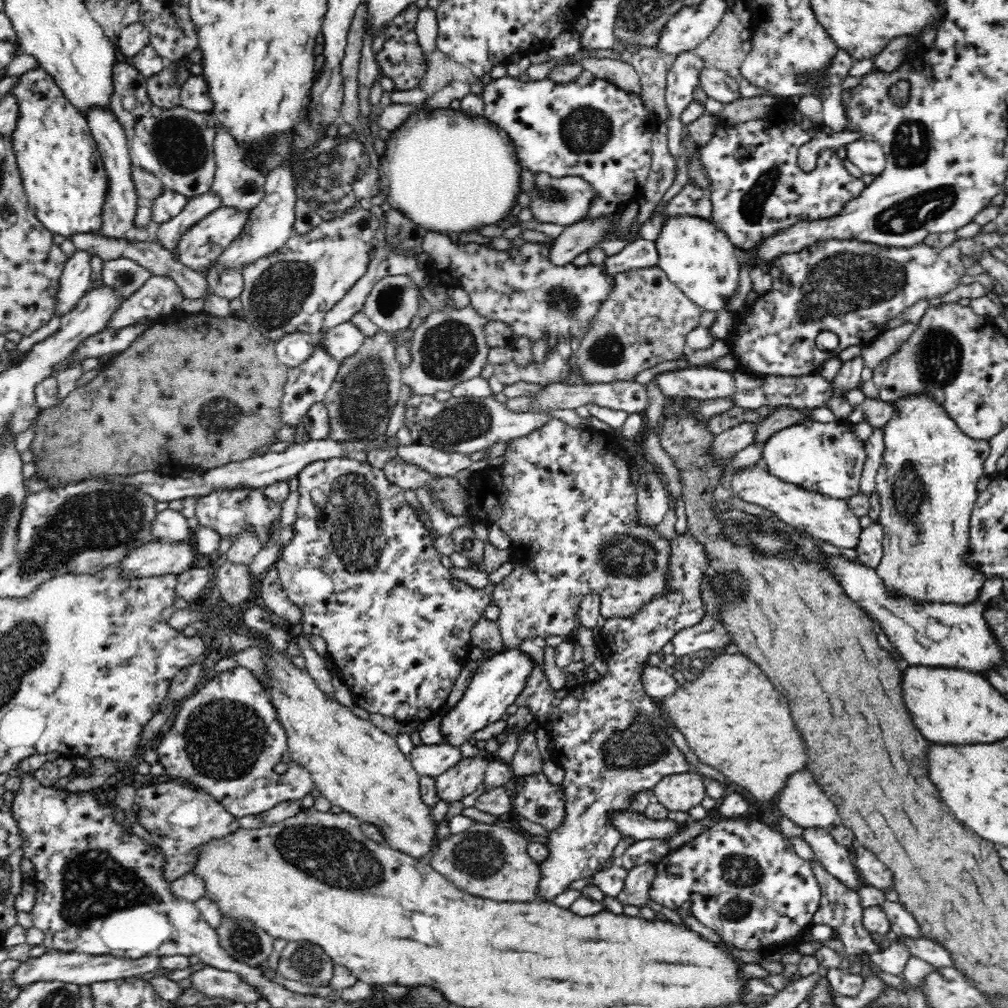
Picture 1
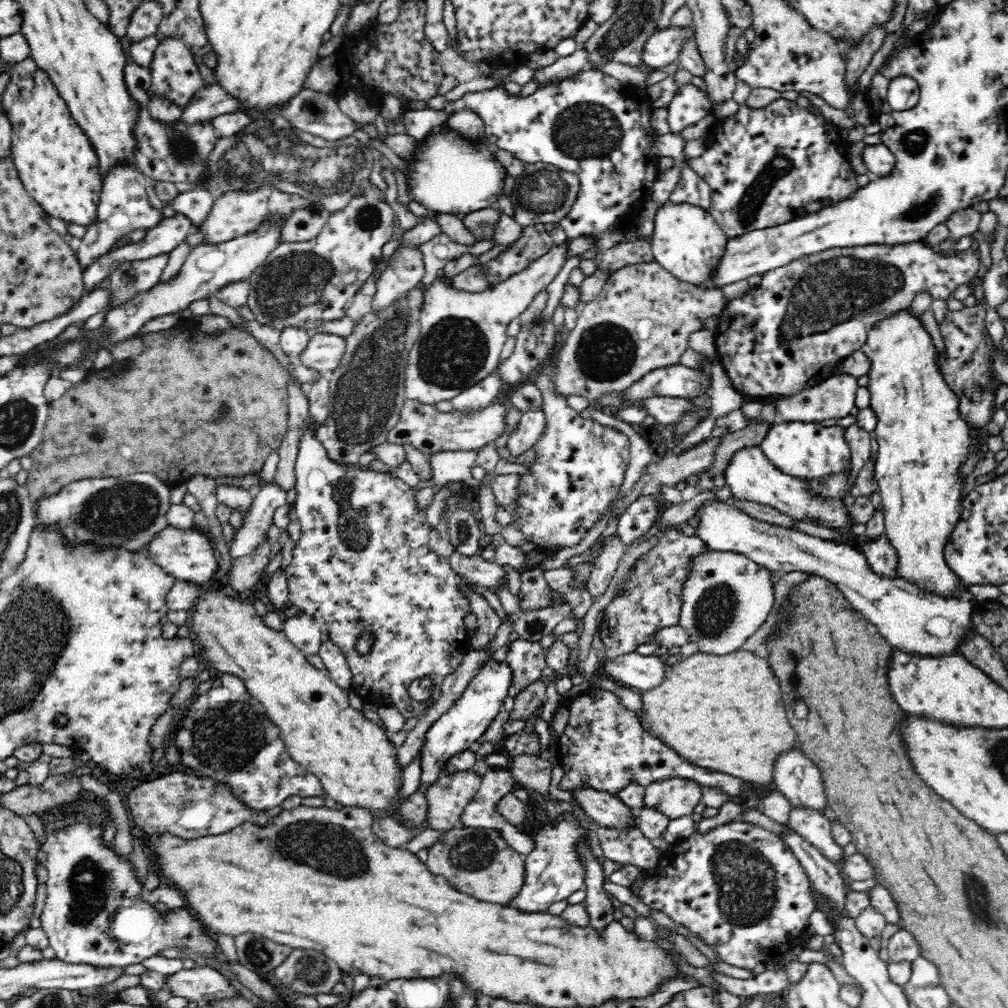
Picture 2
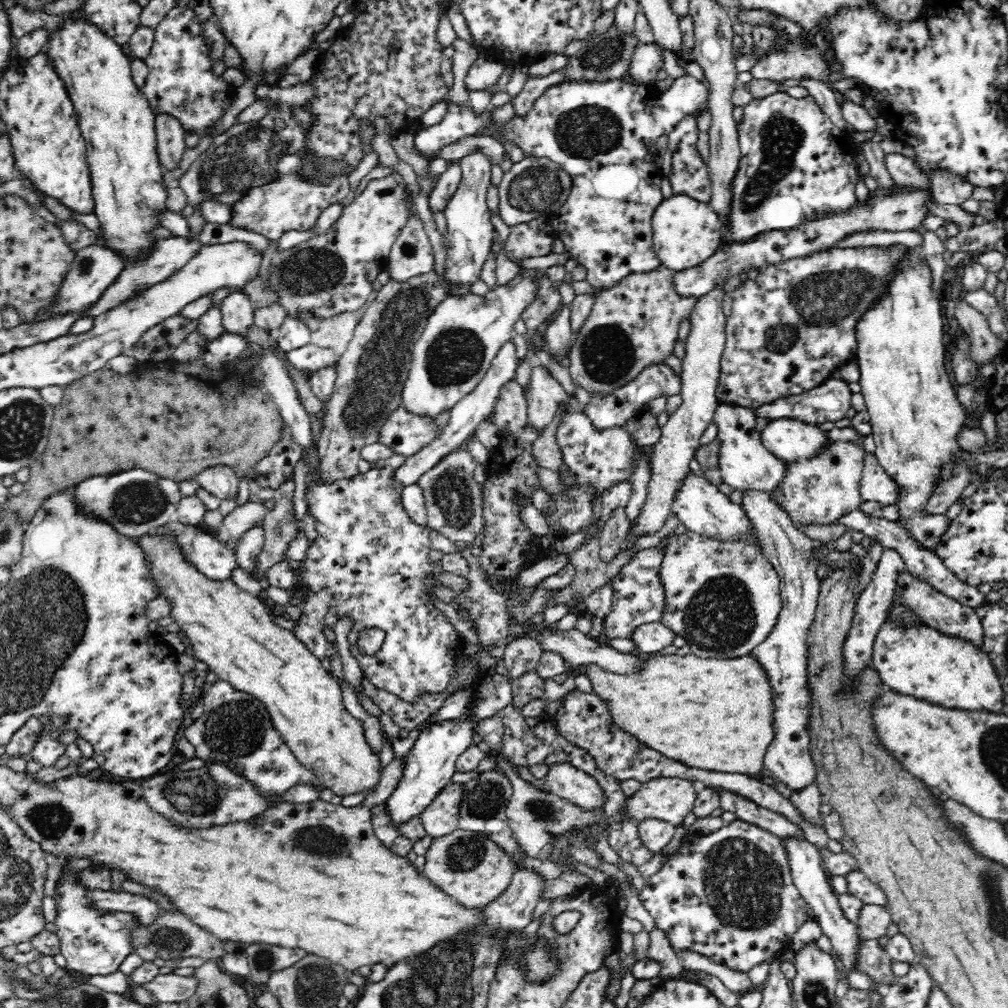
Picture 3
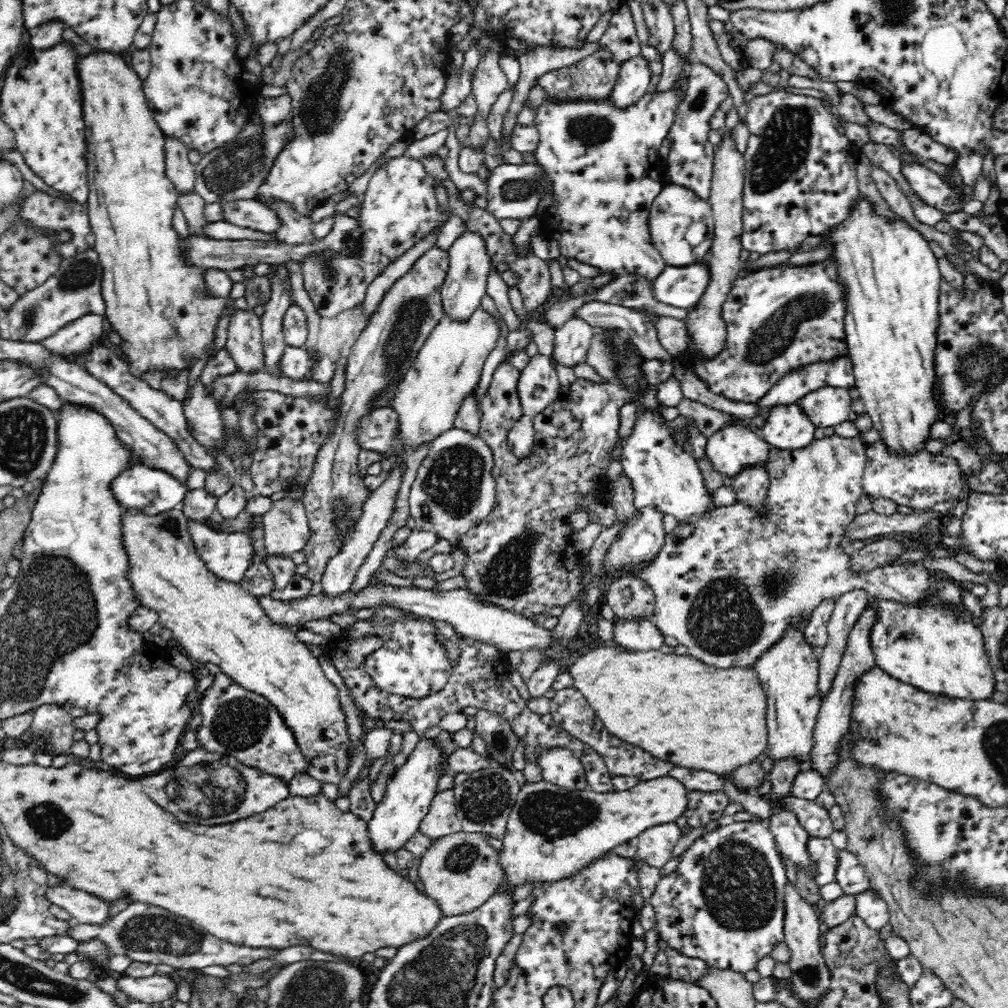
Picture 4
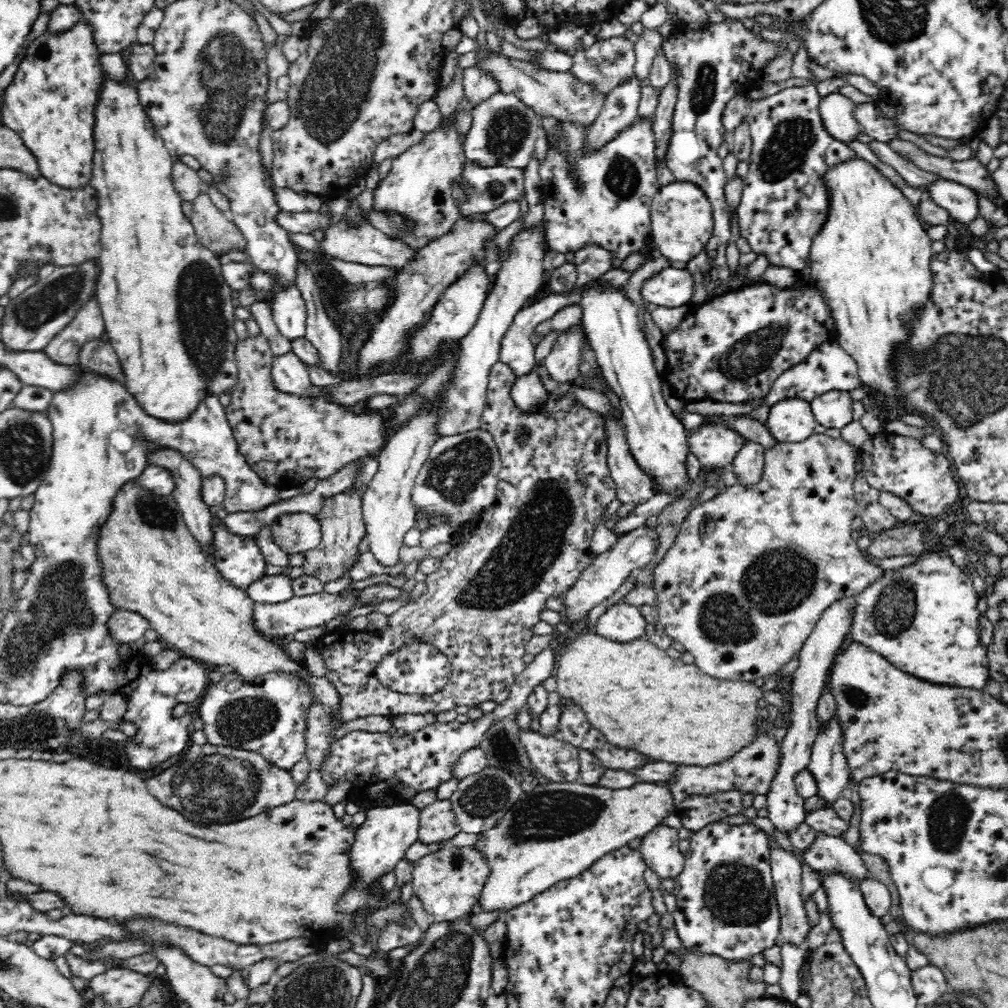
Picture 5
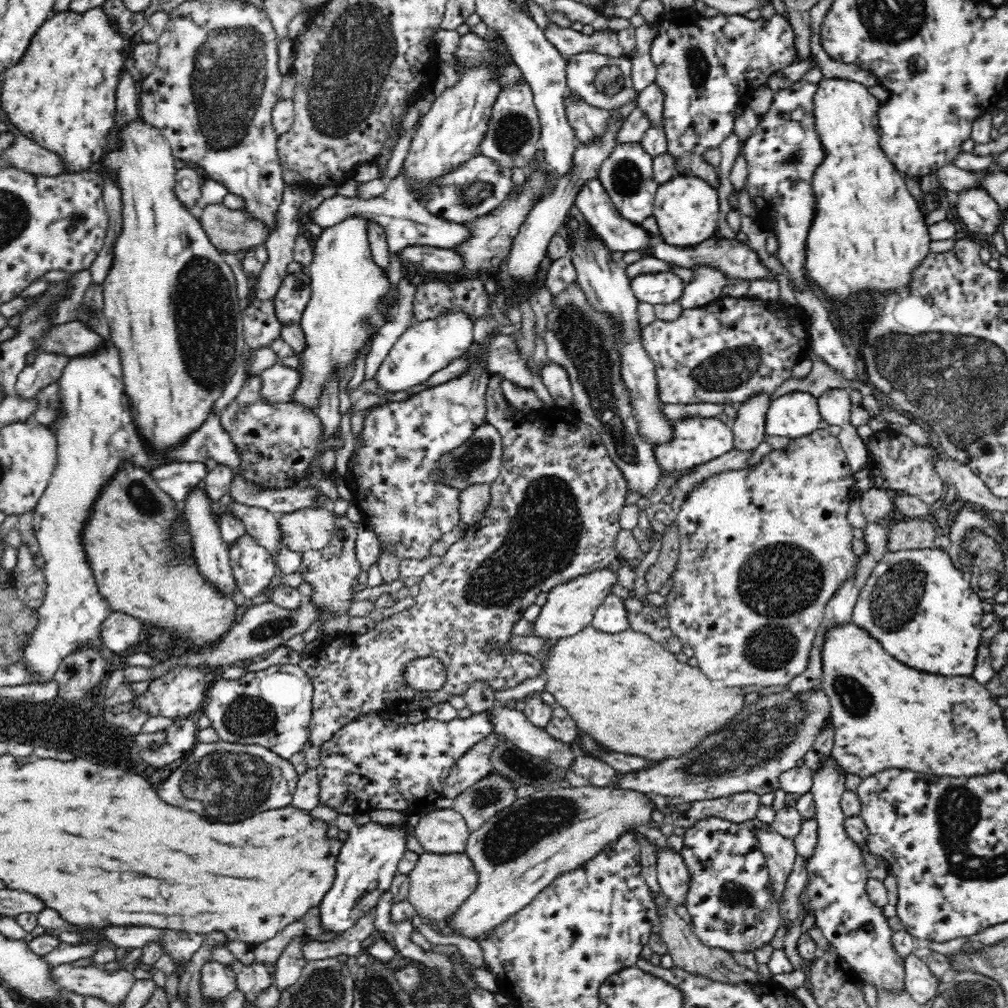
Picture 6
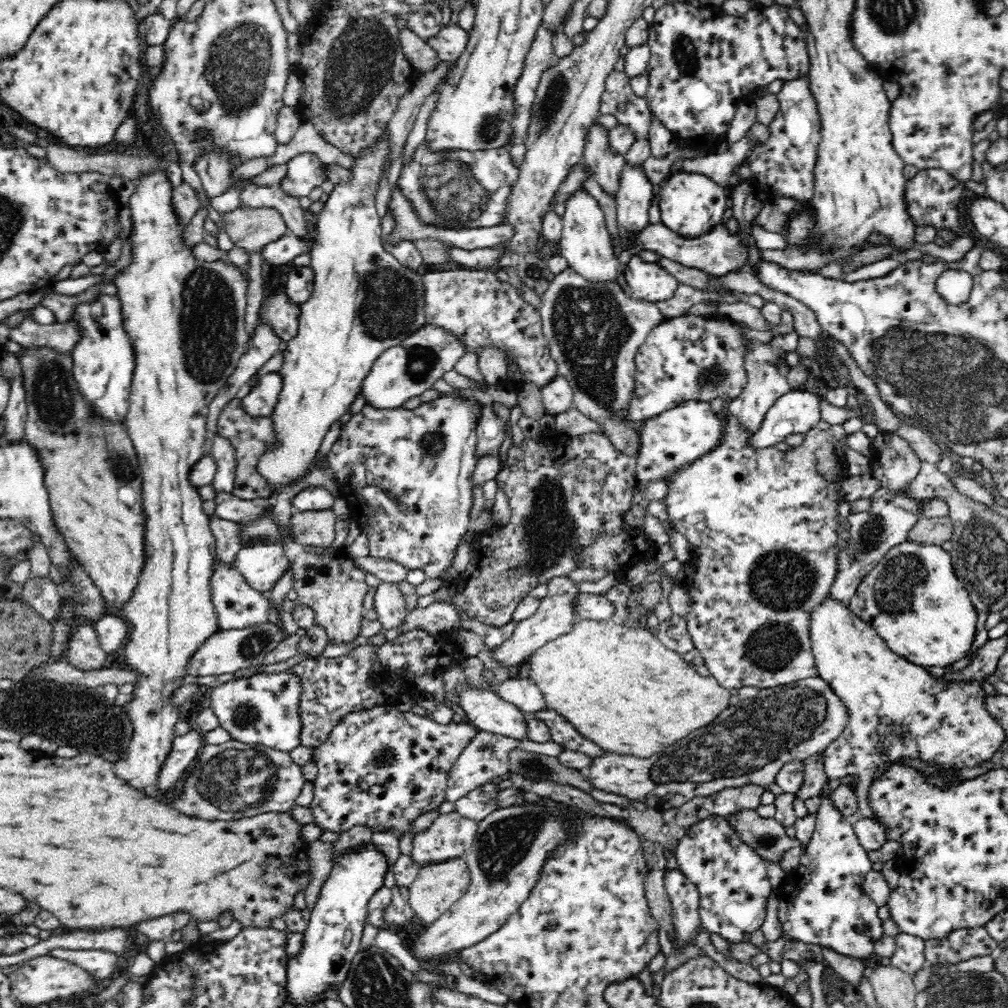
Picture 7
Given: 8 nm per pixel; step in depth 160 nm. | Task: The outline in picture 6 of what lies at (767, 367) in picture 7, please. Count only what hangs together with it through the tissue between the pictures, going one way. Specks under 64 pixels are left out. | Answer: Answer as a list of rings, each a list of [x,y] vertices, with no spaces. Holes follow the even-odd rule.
[[[760,391],[740,402],[734,421],[729,422],[735,447],[755,450],[765,440],[765,420],[772,402],[772,393]]]

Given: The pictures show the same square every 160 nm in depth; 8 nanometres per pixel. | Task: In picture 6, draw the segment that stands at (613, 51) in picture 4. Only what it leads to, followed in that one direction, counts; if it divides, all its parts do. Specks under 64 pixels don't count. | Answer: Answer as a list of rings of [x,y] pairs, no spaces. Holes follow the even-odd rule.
[[[580,52],[567,59],[567,83],[570,92],[581,96],[582,99],[594,108],[617,110],[624,104],[630,104],[638,98],[638,91],[633,87],[631,79],[631,59],[628,56],[612,58],[600,52]]]

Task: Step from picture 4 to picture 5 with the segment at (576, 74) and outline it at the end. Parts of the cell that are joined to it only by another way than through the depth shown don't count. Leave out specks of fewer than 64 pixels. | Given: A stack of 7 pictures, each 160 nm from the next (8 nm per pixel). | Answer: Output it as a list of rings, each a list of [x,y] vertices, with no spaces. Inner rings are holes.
[[[477,44],[467,57],[476,59],[474,68],[492,76],[498,82],[500,91],[518,95],[526,105],[530,105],[542,117],[554,115],[562,122],[575,124],[587,131],[604,108],[605,97],[599,94],[595,86],[582,84],[570,74],[569,70],[566,72],[536,70],[528,61],[510,58],[504,53],[494,52],[492,48],[488,46],[484,48],[480,44]]]

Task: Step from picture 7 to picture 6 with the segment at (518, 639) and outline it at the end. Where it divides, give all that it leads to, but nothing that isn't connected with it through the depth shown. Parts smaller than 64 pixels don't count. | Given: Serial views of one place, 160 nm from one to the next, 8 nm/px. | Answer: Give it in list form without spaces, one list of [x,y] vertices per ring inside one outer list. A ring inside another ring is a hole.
[[[607,567],[553,586],[548,591],[546,603],[541,607],[538,618],[532,621],[532,636],[553,643],[590,625],[595,608],[599,607],[604,597],[611,592],[612,584],[616,584],[616,578],[617,573]]]

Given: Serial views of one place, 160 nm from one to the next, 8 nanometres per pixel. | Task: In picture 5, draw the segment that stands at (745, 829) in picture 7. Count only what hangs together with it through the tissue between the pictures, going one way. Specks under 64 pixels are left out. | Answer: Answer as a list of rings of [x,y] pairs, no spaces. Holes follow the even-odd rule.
[[[775,845],[770,846],[769,865],[775,899],[781,916],[779,936],[782,937],[783,942],[791,942],[794,944],[798,943],[802,945],[806,933],[811,929],[804,904],[800,896],[802,862],[796,858],[796,852],[794,852],[794,850],[786,850],[786,848],[780,848]]]

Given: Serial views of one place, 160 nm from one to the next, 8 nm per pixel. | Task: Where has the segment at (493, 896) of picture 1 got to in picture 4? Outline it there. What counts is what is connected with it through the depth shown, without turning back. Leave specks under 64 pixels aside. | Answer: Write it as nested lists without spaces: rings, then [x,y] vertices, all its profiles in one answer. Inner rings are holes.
[[[460,831],[434,840],[431,848],[421,856],[418,866],[423,894],[435,902],[444,917],[460,916],[480,908],[502,884],[503,870],[497,864],[497,854],[480,832]]]

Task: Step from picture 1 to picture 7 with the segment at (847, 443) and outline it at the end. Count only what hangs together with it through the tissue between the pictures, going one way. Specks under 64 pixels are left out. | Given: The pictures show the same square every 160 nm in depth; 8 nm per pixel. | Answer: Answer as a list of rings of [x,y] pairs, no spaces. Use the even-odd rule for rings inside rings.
[[[793,388],[768,409],[750,443],[756,447],[775,446],[790,434],[808,432],[820,419],[817,395]]]

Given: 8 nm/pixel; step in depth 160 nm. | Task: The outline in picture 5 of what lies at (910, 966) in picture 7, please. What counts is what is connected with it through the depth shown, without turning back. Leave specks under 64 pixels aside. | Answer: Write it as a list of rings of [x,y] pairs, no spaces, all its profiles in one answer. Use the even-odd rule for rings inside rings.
[[[932,964],[912,970],[911,980],[918,1005],[929,1005],[947,991],[942,969]]]

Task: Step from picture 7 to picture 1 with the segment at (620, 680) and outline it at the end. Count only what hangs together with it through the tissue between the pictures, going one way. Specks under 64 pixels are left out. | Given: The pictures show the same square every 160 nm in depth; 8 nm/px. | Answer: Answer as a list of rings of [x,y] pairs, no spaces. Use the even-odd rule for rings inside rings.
[[[732,651],[714,655],[702,670],[688,670],[686,684],[656,700],[667,723],[686,736],[690,752],[706,766],[720,770],[724,777],[747,789],[759,801],[770,801],[786,784],[786,778],[806,767],[804,744],[788,712],[788,700],[774,690],[766,673],[748,655]]]

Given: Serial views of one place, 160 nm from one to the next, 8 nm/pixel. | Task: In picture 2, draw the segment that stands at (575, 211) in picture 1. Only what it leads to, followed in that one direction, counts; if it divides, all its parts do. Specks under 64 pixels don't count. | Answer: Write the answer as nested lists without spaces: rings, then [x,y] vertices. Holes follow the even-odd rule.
[[[538,161],[525,162],[521,174],[515,177],[511,202],[514,205],[512,219],[520,226],[532,226],[534,223],[558,223],[568,214],[579,191],[579,178],[570,171],[562,170],[553,164]],[[550,194],[556,194],[556,201]]]

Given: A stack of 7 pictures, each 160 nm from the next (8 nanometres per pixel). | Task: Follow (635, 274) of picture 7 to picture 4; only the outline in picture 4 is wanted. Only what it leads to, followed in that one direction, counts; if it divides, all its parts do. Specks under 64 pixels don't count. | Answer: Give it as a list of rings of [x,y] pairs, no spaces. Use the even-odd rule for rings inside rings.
[[[701,263],[689,266],[666,266],[655,279],[654,297],[664,305],[676,308],[694,307],[705,294],[711,280],[710,270]]]

